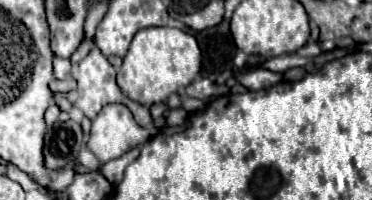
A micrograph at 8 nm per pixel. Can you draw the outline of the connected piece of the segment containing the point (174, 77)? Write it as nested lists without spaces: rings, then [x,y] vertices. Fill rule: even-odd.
[[[148,27],[148,29],[140,29],[134,35],[132,45],[130,45],[130,49],[124,57],[122,69],[118,71],[118,87],[132,101],[150,107],[154,103],[166,101],[180,87],[188,87],[194,81],[194,77],[200,73],[200,67],[202,67],[202,53],[200,53],[200,47],[198,47],[196,39],[190,33],[184,33],[182,29],[174,29],[174,27]]]

